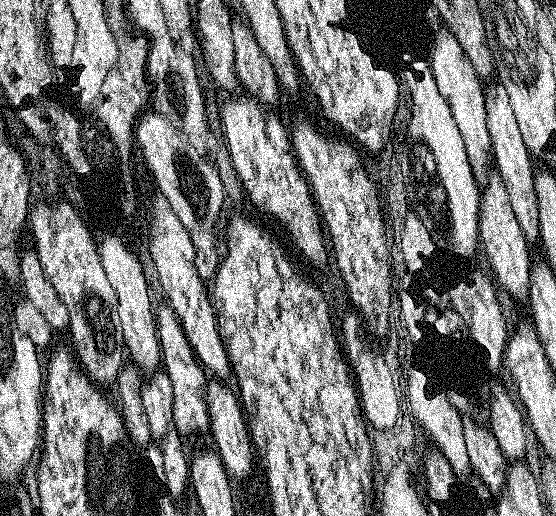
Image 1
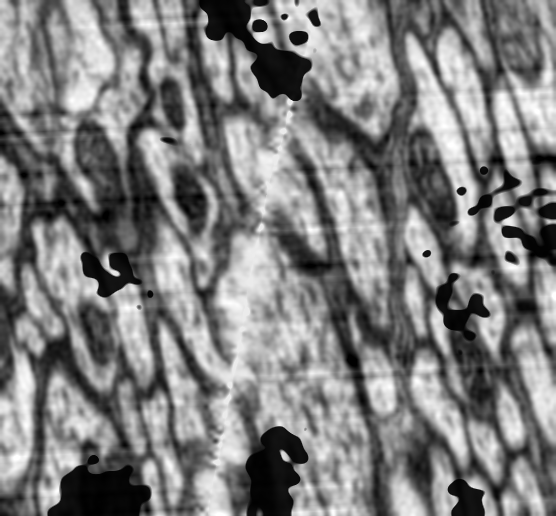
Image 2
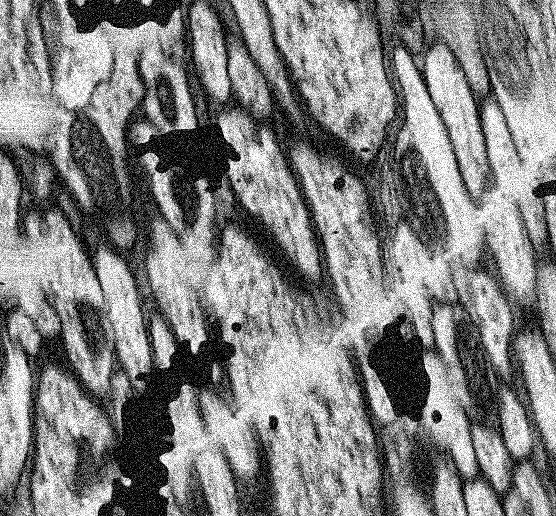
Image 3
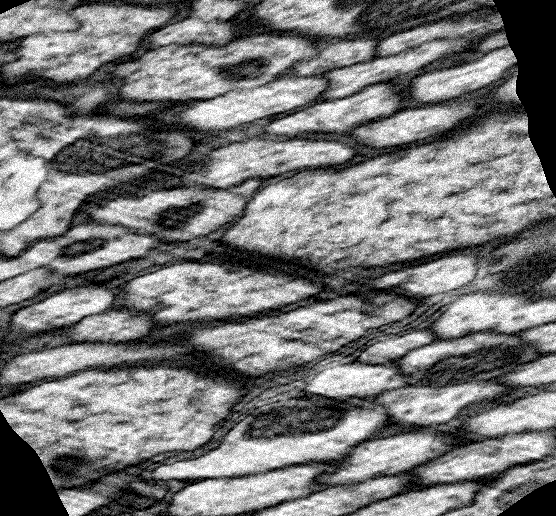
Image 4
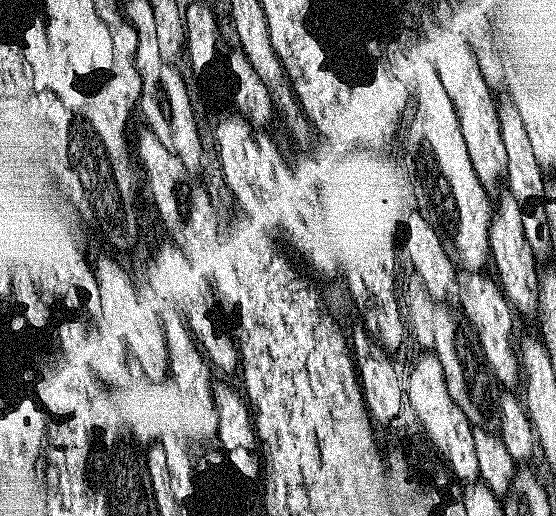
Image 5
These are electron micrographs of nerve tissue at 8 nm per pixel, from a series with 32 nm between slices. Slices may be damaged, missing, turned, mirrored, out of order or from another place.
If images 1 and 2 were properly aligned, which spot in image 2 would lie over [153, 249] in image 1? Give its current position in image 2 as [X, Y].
[151, 260]

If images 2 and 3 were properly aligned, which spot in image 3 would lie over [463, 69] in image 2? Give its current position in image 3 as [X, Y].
[454, 85]

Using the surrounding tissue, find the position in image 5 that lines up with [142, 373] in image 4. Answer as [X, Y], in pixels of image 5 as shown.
[303, 91]

